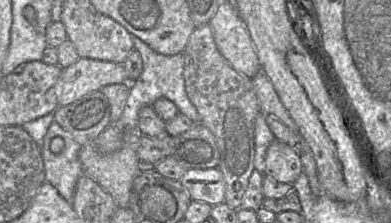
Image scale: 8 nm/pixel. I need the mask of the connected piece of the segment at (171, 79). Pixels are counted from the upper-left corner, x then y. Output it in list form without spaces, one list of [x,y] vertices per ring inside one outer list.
[[[131,34],[134,49],[136,49],[143,62],[143,70],[139,78],[130,82],[130,93],[126,101],[124,111],[115,125],[119,125],[124,132],[137,132],[139,111],[146,106],[152,106],[159,98],[167,98],[172,101],[179,110],[179,113],[187,116],[194,123],[201,123],[201,117],[195,106],[189,100],[183,77],[184,56],[183,53],[175,55],[163,55],[151,49],[137,36]]]

